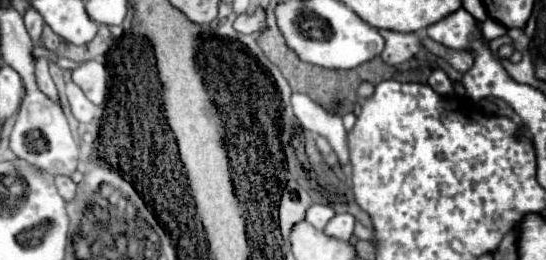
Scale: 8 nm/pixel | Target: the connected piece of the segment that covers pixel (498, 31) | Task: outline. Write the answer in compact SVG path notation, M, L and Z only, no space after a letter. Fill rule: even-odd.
M491 18L482 23L482 34L487 40L504 36L506 33L506 27Z

